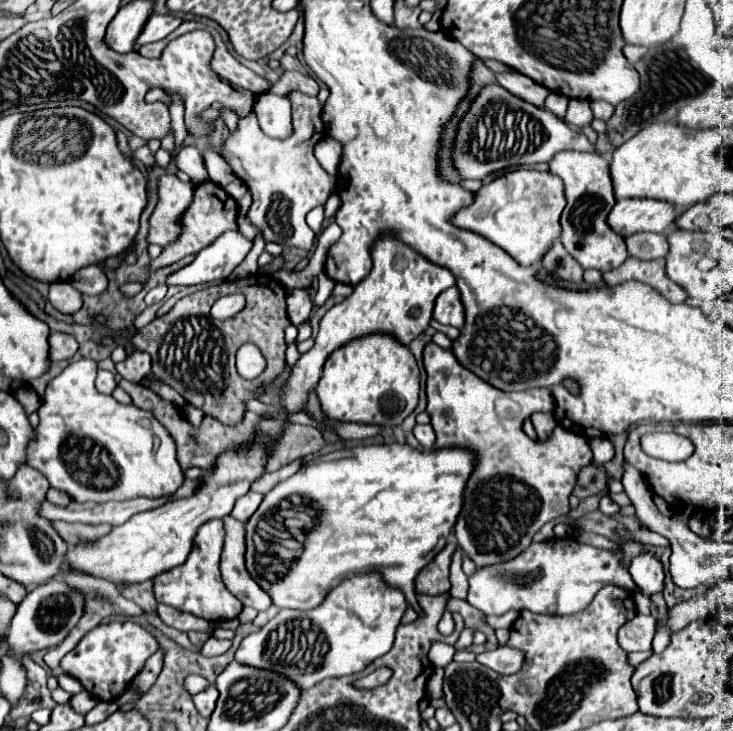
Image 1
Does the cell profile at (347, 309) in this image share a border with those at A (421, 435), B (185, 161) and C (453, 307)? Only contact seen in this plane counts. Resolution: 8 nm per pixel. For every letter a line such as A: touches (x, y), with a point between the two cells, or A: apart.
A: apart
B: apart
C: touches (437, 296)

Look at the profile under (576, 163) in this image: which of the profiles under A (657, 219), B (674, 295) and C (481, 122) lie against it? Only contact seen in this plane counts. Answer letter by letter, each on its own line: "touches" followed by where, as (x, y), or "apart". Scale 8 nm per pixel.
A: touches (611, 226)
B: touches (616, 267)
C: touches (572, 150)

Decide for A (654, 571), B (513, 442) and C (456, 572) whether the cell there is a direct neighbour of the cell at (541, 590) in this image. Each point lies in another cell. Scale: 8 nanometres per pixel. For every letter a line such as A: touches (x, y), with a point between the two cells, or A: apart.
A: touches (629, 564)
B: touches (508, 559)
C: touches (468, 587)

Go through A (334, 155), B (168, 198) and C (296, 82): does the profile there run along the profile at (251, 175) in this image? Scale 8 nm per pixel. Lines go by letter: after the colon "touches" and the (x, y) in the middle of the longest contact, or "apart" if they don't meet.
A: touches (318, 160)
B: apart
C: touches (302, 93)

